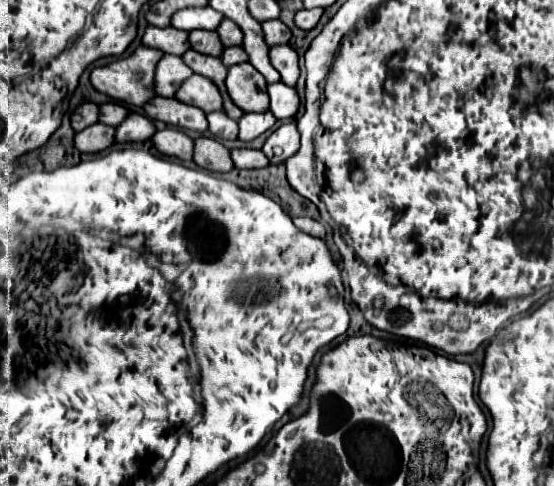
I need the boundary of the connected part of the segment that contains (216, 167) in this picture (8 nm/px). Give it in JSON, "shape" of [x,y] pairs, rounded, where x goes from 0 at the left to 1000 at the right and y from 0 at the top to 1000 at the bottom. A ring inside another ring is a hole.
{"shape":[[[374,280],[352,288],[348,329],[359,346],[381,350],[381,354],[413,354],[424,346],[417,329],[417,309],[406,305],[388,284],[374,284]]]}

